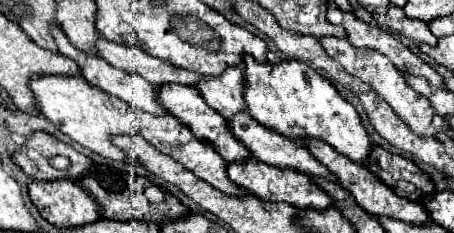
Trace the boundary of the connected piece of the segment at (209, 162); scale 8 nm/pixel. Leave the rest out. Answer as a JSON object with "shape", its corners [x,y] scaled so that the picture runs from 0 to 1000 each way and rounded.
{"shape":[[[77,322],[64,348],[64,382],[73,391],[81,468],[99,511],[108,511],[134,571],[170,605],[174,622],[253,691],[284,691],[275,682],[275,657],[244,614],[249,579],[311,579],[319,588],[341,639],[355,657],[381,674],[407,725],[430,742],[438,768],[456,777],[474,811],[509,837],[531,837],[531,803],[522,803],[504,760],[496,751],[496,682],[478,665],[460,622],[430,597],[430,579],[407,545],[394,511],[377,494],[333,494],[302,459],[284,459],[275,433],[196,365],[183,322]]]}

